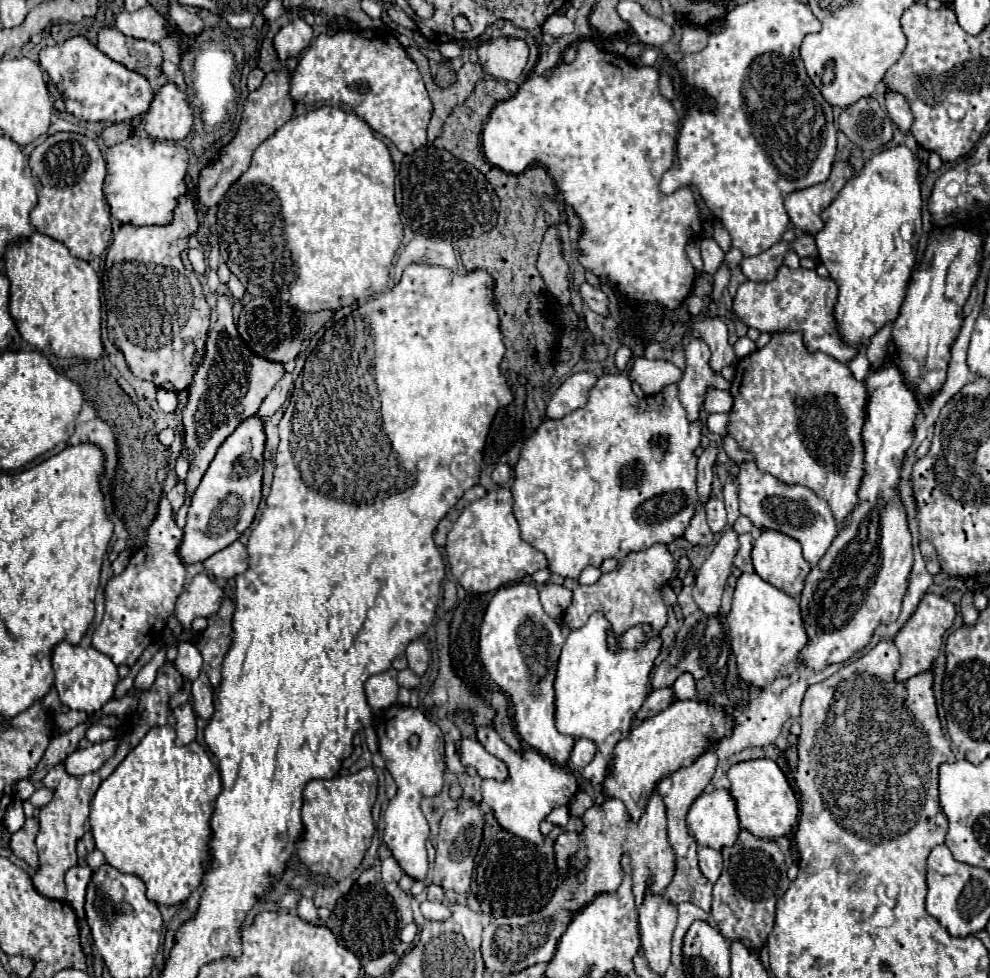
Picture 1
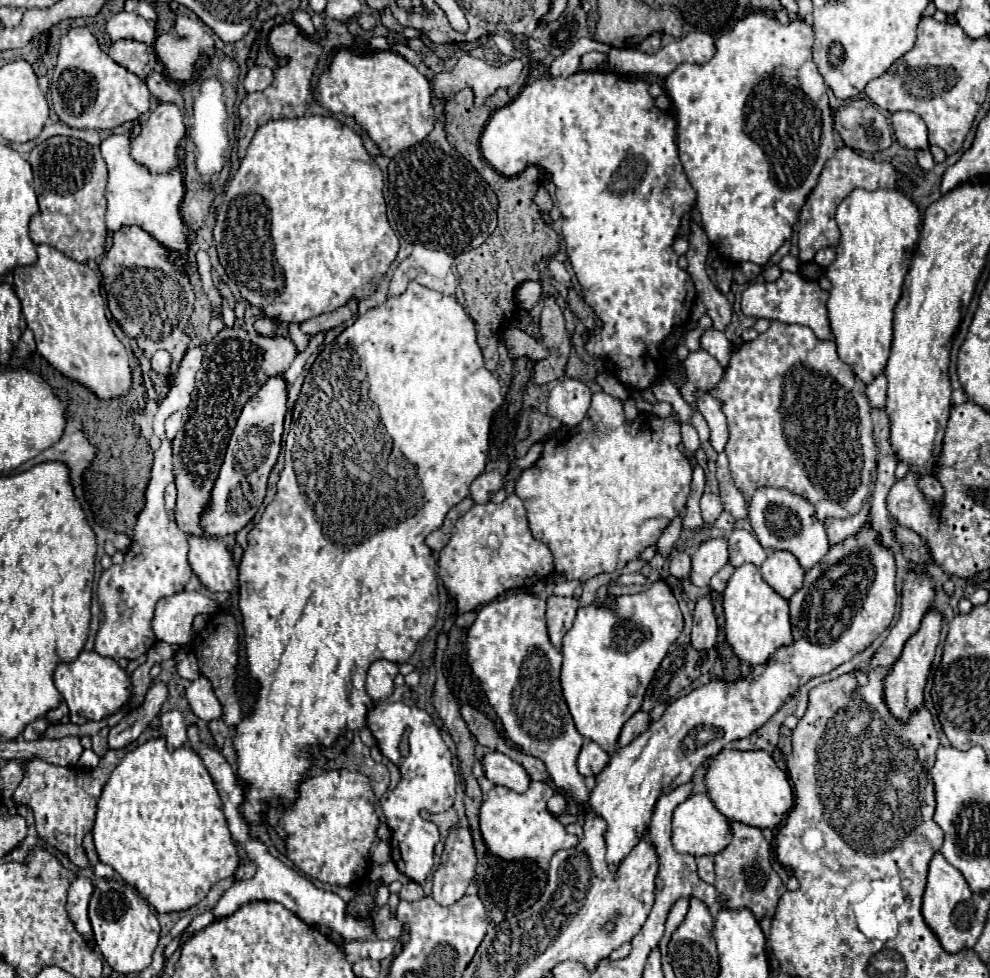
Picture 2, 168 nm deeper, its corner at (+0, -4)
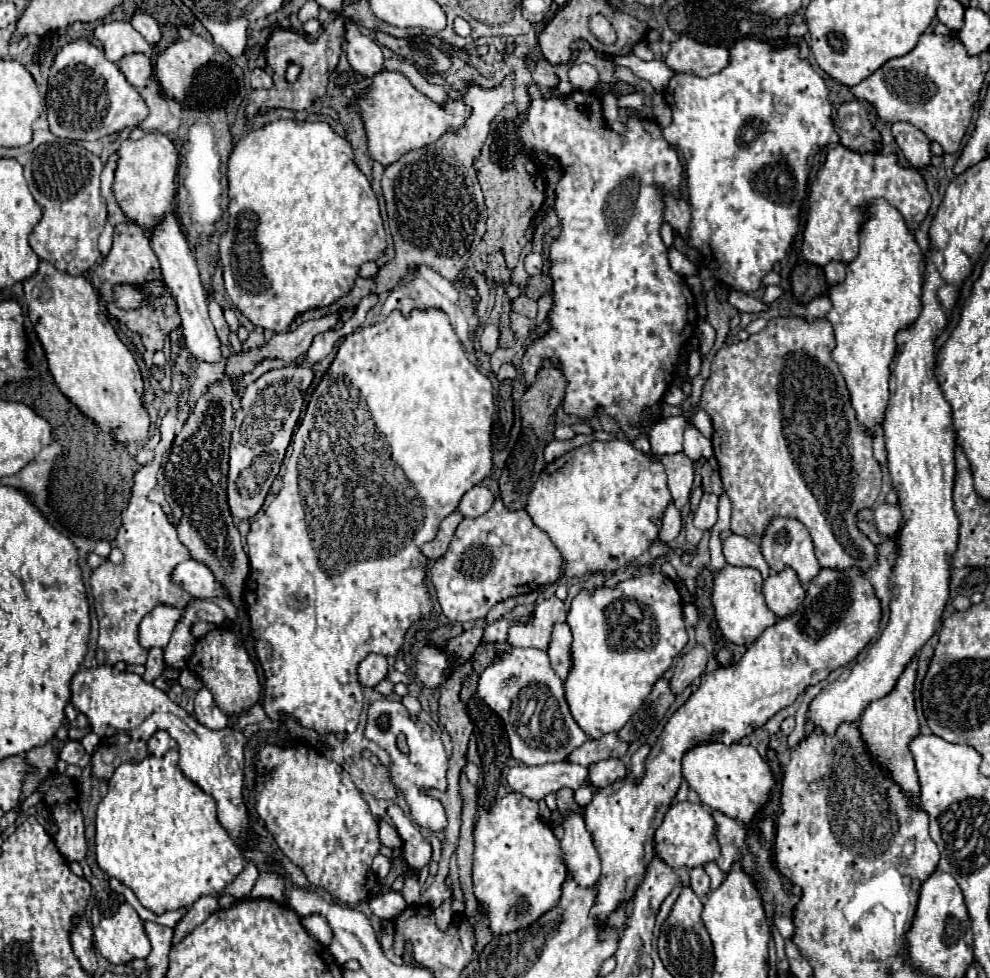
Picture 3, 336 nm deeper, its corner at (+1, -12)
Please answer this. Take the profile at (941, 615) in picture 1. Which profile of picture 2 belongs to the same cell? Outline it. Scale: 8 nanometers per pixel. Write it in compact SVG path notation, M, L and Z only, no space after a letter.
M930 610L924 620L920 630L906 642L898 662L892 666L890 674L884 678L884 702L894 718L900 722L908 722L910 714L916 712L922 706L922 692L926 686L926 678L930 674L930 666L934 660L934 652L940 640L940 628L942 628L942 616L936 610Z

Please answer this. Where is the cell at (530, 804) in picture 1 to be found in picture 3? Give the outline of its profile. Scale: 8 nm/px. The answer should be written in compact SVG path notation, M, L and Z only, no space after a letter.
M517 792L493 800L491 806L479 814L473 836L473 890L493 934L525 928L557 904L567 866L561 842L553 836L551 828L539 820L537 802Z

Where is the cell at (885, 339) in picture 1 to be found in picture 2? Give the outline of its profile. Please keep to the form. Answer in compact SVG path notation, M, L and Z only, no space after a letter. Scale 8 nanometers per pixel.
M880 374L868 388L866 388L866 396L872 408L884 408L886 402L886 378L884 374Z

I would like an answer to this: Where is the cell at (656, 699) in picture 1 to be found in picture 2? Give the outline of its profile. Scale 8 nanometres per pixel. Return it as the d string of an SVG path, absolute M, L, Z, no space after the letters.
M636 712L622 728L620 736L618 736L618 746L628 746L636 736L640 736L646 728L650 726L650 714L648 712Z

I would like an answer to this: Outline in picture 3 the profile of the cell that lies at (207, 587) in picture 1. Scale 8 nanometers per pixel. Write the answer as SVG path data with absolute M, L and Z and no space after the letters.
M167 604L151 610L139 624L139 642L143 648L165 648L169 644L171 632L175 624L179 624L179 616L183 616L183 608L171 608Z

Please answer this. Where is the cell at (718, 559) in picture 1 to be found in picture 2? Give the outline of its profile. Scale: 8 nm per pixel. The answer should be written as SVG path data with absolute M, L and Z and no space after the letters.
M710 596L700 598L696 602L694 628L692 628L690 636L692 636L690 642L692 642L694 650L698 650L698 652L714 648L714 644L716 644L716 618L714 618Z

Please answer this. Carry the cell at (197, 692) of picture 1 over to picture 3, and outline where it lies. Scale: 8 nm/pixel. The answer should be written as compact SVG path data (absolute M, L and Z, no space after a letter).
M205 686L195 694L195 716L197 722L207 726L209 730L223 730L231 726L231 720L217 708L211 690Z

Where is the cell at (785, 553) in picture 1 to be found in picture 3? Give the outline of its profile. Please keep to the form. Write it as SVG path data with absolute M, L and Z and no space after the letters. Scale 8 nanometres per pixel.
M785 568L781 572L771 572L771 576L763 582L763 596L767 606L779 616L785 618L795 612L795 608L803 602L805 590L799 584L793 568Z

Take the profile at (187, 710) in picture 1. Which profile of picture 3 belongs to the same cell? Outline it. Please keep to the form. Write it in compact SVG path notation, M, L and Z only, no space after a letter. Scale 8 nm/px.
M159 730L159 732L155 732L155 734L149 738L147 746L149 746L149 752L151 752L153 756L163 756L167 750L173 748L173 740L171 740L171 736L169 736L165 730Z

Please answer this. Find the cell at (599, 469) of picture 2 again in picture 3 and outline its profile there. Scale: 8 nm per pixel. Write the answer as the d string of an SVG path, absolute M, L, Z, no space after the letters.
M593 440L545 466L527 496L525 510L533 524L541 528L561 552L565 574L569 578L583 578L595 572L615 572L647 552L659 534L663 514L671 502L673 496L667 488L667 474L659 454L643 454L633 448L629 440Z

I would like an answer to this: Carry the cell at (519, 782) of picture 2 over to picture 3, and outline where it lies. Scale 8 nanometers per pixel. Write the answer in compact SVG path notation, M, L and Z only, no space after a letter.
M571 762L543 764L543 766L525 766L517 764L507 772L507 784L513 792L527 796L529 800L543 800L547 794L567 786L577 790L587 784L587 768Z

